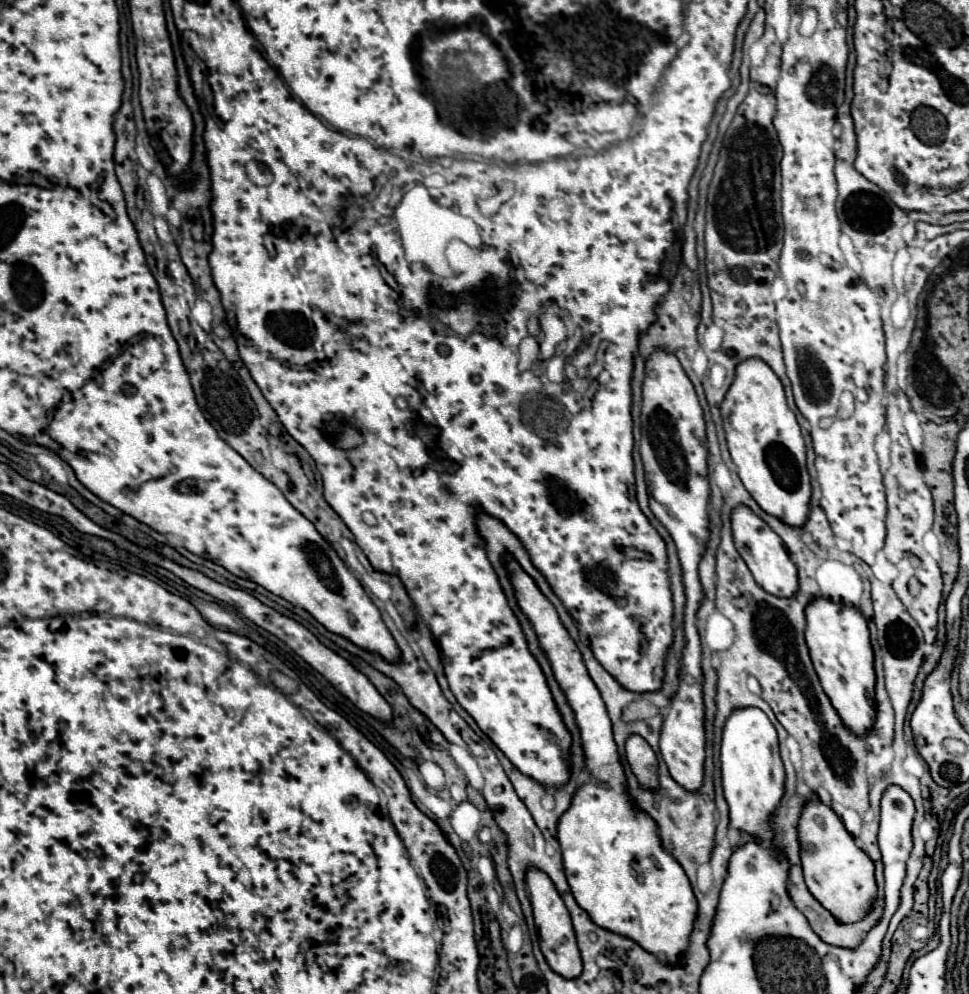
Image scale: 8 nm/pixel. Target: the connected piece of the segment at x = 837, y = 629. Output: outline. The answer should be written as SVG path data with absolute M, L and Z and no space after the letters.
M813 600L807 610L805 640L811 652L815 672L821 686L835 706L843 726L851 730L857 738L863 738L875 726L875 670L873 670L873 648L869 642L867 620L861 616L859 608L845 604L835 604L831 600Z

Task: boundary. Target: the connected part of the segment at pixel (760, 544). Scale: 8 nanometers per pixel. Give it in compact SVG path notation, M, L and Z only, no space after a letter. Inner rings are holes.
M737 506L733 510L731 522L733 522L735 548L741 554L741 558L745 560L747 568L751 570L755 582L769 594L775 594L777 598L793 598L799 590L799 576L797 576L797 566L789 558L789 552L785 550L781 538L759 516L755 516L747 506Z

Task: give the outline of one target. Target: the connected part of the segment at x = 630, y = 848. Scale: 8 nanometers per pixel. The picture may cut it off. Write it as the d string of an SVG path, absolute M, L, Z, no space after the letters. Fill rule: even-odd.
M511 560L507 568L511 572L517 602L531 620L539 644L551 662L553 674L575 712L585 750L585 768L591 772L591 782L575 792L571 808L561 816L557 826L571 894L597 926L639 942L649 954L659 958L663 954L673 966L679 962L679 954L687 950L697 918L697 898L691 890L691 882L679 862L661 848L655 822L645 812L635 810L629 802L605 704L585 670L581 652L563 628L553 604L539 592L535 582L517 562Z

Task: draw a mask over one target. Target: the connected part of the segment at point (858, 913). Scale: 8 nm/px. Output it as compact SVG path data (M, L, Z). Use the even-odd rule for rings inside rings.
M811 800L801 814L799 842L803 874L809 892L835 916L837 922L855 924L863 920L877 900L875 870L867 854L857 848L853 836L845 830L839 816L825 804Z

